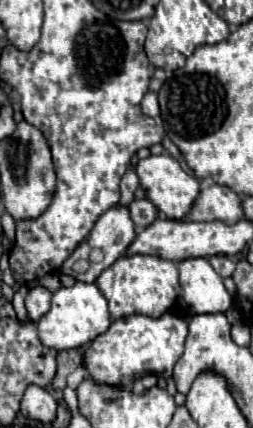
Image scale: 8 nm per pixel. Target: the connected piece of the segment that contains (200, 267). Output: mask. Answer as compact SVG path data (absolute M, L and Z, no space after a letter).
M186 258L178 262L178 270L182 286L178 296L180 310L188 314L216 314L230 308L232 296L208 258Z

